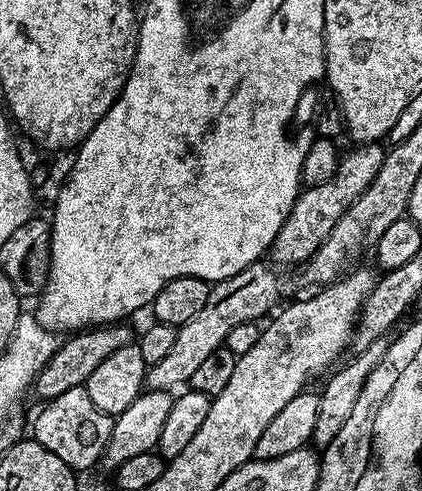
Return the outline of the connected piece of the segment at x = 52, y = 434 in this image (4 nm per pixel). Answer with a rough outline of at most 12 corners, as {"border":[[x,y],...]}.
{"border":[[85,387],[49,398],[33,440],[69,469],[103,460],[114,422]]}

